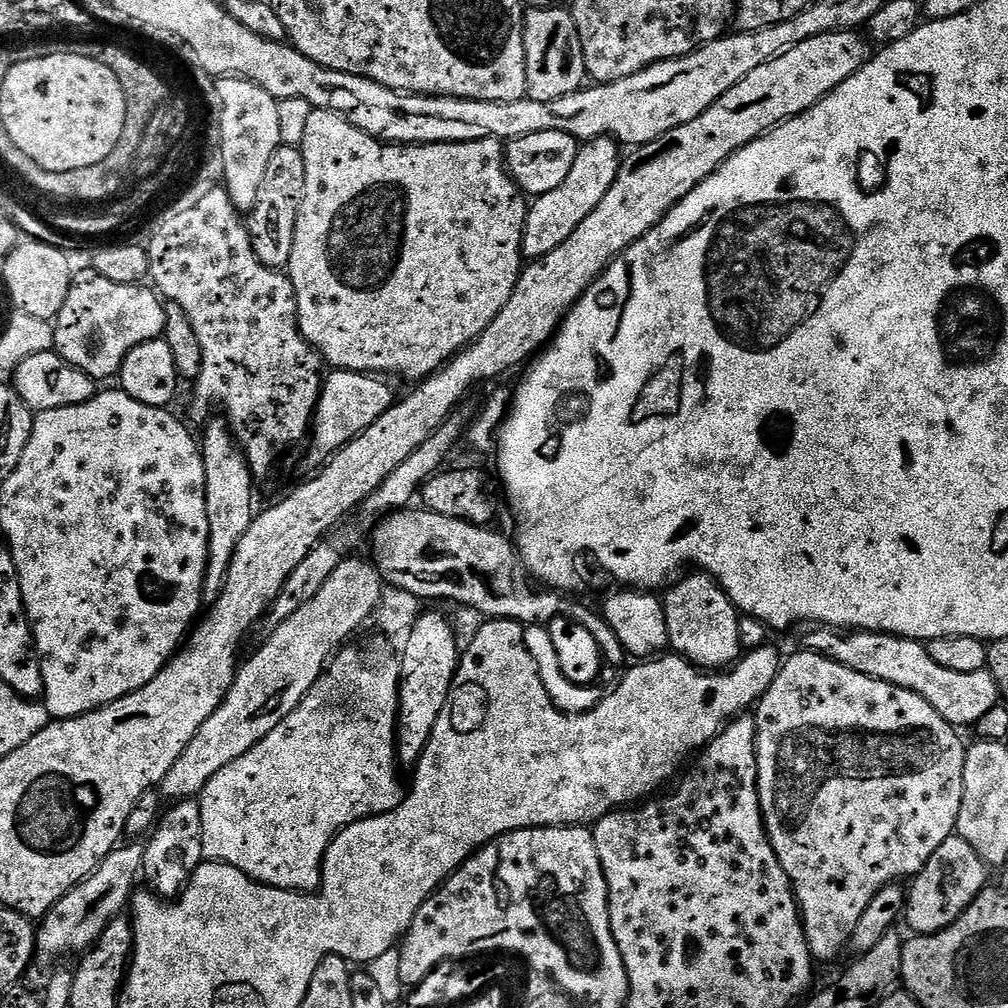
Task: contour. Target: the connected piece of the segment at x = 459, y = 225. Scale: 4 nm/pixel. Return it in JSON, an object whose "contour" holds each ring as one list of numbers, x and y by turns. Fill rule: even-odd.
{"contour":[[313,108,298,147,302,162,306,162,306,186,296,215,286,275,294,286,296,321,304,341,320,353,321,361,332,370,365,374,393,372,411,382,424,380,445,360,455,356,461,348,468,347,482,334,482,330,486,330,486,326,490,326,502,306,510,302,510,294,514,294,514,286,520,277,522,234,529,201,508,174,505,145,493,136,481,140,459,140,456,144,390,144,367,136,361,128,355,128,347,118,331,112,329,108]]}

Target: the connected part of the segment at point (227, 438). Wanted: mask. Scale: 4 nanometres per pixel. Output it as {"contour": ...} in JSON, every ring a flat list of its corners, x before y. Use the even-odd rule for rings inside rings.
{"contour":[[217,418,204,428,204,440,199,441,204,453,206,470,206,522,208,523,208,568,204,571,202,592,205,597,220,595,234,550,242,542,242,534,250,530,254,509,252,509,252,483,254,477,248,469,248,460,240,451,236,437,223,419]]}

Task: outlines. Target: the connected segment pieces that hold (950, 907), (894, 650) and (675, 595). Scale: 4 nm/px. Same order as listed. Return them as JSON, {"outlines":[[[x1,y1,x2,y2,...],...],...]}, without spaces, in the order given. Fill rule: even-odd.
{"outlines":[[[953,834,950,838,946,838,946,842,942,842,942,846,938,846,938,850,934,850,934,854,930,854,930,862,926,862,926,866,917,872,911,881,912,889,909,887,906,892,903,919,908,920,909,926,913,928,911,931,916,934,935,934,943,928,950,927,989,883,988,872,989,869,982,862,982,858,974,854,970,842]],[[831,626,813,627,813,632,804,636,803,647,822,658,830,658,830,662,838,662,838,666,846,666,850,670,858,670,858,674,866,674,870,678,878,678,882,682,890,682,894,686,902,686,902,690,910,690,918,694,947,724,974,726,986,710,997,707,1001,699,998,686,991,672,975,672,974,674,957,674,954,670,946,670,930,658,927,647,921,641,891,636,885,632,862,632,859,630,841,630]],[[699,570,689,573,689,576,681,575,681,580,676,585,673,583,667,589,669,592,662,596,671,651,698,668,727,669,742,655,738,642,738,622,741,619,738,609,708,573]]]}

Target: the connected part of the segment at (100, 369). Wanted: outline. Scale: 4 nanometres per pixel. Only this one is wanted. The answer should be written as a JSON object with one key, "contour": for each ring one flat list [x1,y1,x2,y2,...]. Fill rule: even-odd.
{"contour":[[84,266,81,272,79,269,54,321,55,352,94,381,113,379,134,346,163,337,165,301,151,287,144,287,110,282,90,266]]}

